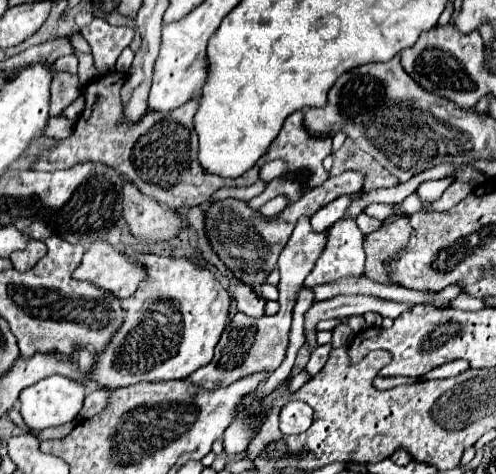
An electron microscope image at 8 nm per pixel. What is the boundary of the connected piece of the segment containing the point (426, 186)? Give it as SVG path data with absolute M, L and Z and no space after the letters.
M450 178L426 181L426 183L422 183L422 185L418 187L416 193L418 193L418 197L420 197L420 201L422 201L424 205L430 205L430 203L434 203L434 201L440 197L453 181L454 180Z

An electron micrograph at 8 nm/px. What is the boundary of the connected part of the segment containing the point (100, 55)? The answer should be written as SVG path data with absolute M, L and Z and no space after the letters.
M94 19L90 25L80 29L80 35L90 43L94 65L100 73L114 71L114 63L122 49L132 43L130 27L114 27L104 19Z

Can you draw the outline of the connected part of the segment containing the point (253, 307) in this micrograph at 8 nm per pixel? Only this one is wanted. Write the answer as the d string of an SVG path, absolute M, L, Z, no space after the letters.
M242 285L242 297L234 297L238 311L244 311L248 315L260 317L264 313L264 299L258 293L252 293L252 289Z

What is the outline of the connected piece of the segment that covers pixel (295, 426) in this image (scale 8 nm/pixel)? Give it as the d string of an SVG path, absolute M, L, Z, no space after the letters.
M290 401L280 411L280 431L284 435L296 435L310 427L312 409L304 401Z

